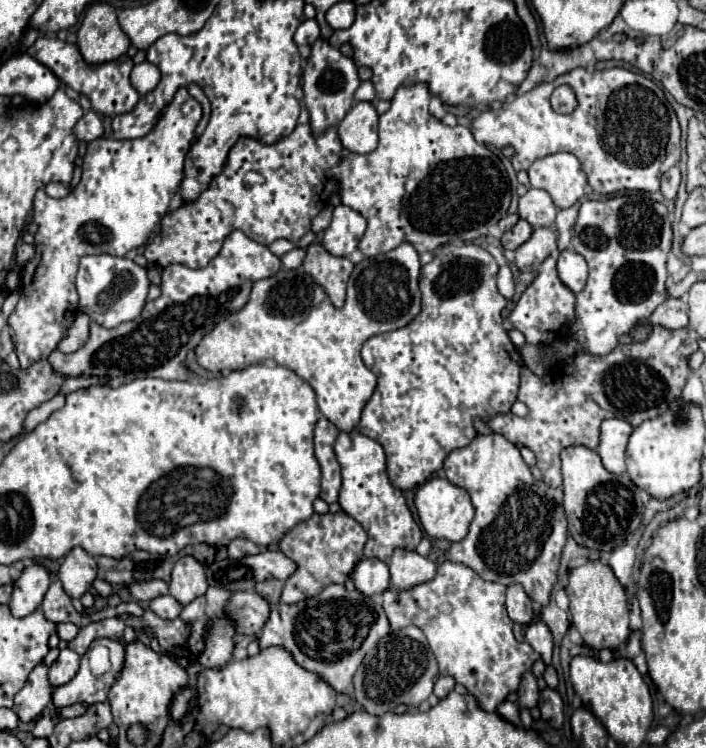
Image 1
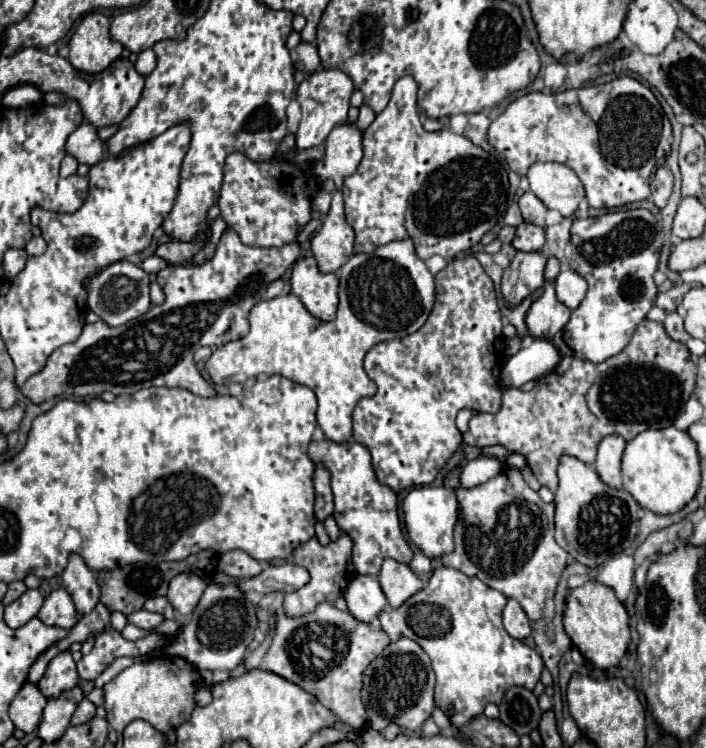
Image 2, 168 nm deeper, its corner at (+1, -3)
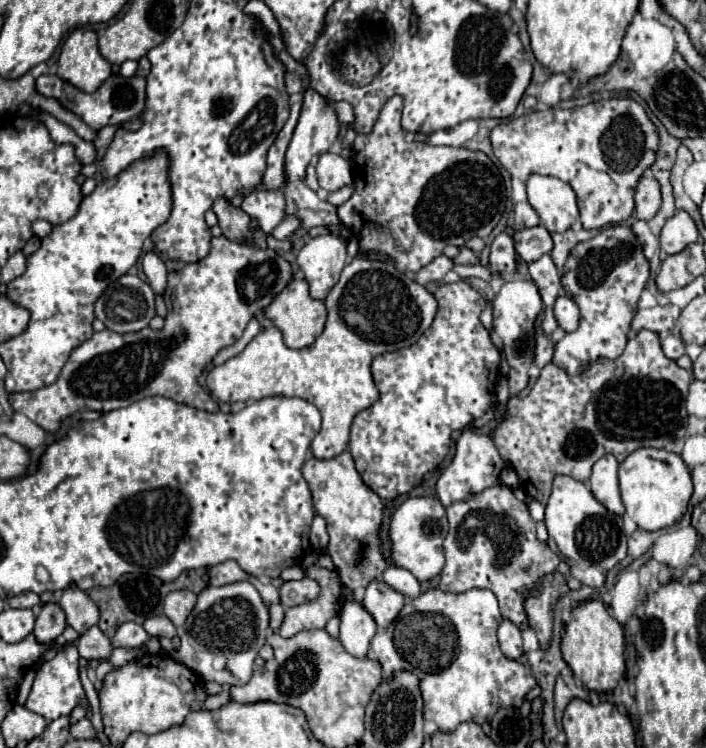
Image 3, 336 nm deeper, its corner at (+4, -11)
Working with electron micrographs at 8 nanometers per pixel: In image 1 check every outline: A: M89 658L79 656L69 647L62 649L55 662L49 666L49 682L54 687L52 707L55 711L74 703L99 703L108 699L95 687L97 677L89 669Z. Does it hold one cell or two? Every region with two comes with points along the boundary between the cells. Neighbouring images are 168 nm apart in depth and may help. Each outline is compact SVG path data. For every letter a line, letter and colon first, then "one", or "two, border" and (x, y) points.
A: two, border (82, 656), (79, 659), (79, 666), (72, 679), (54, 688)

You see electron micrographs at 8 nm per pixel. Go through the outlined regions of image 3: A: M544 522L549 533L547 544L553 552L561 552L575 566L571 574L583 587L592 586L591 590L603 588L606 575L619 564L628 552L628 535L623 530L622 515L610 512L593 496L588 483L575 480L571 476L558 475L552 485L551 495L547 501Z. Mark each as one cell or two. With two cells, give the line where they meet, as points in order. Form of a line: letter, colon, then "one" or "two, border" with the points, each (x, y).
A: one

